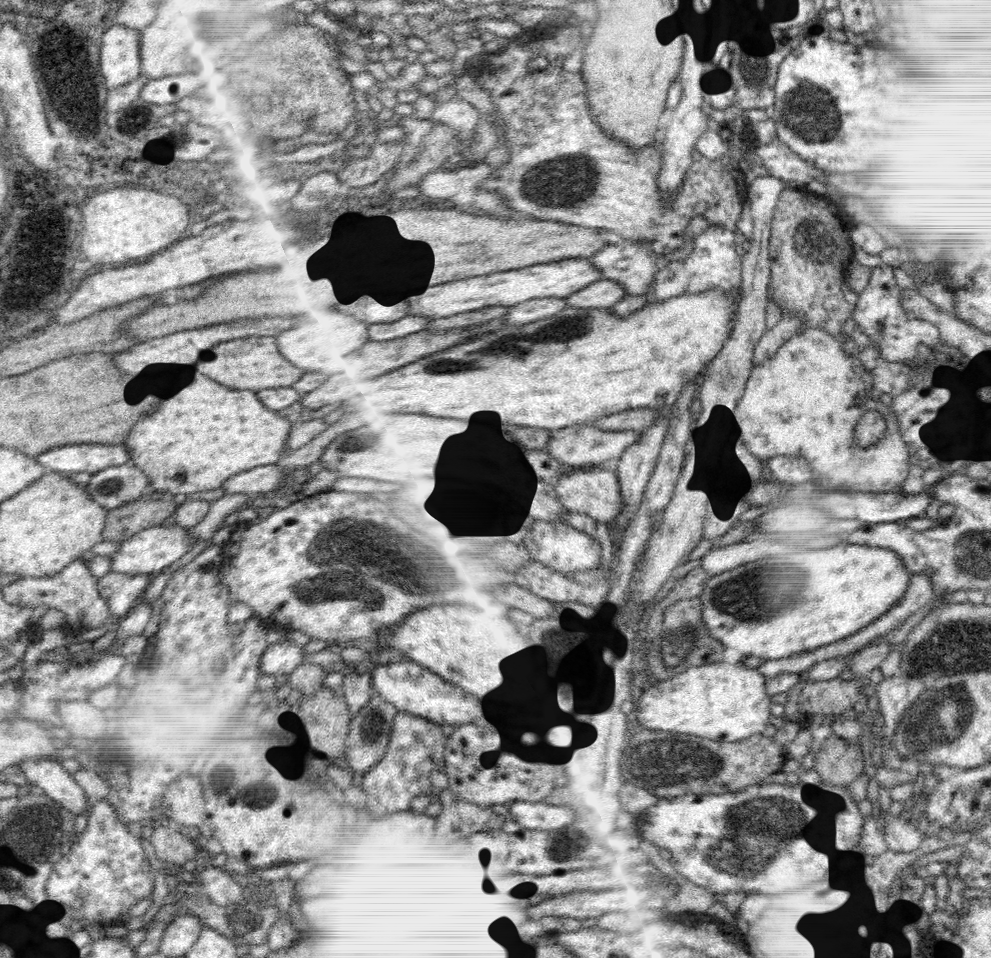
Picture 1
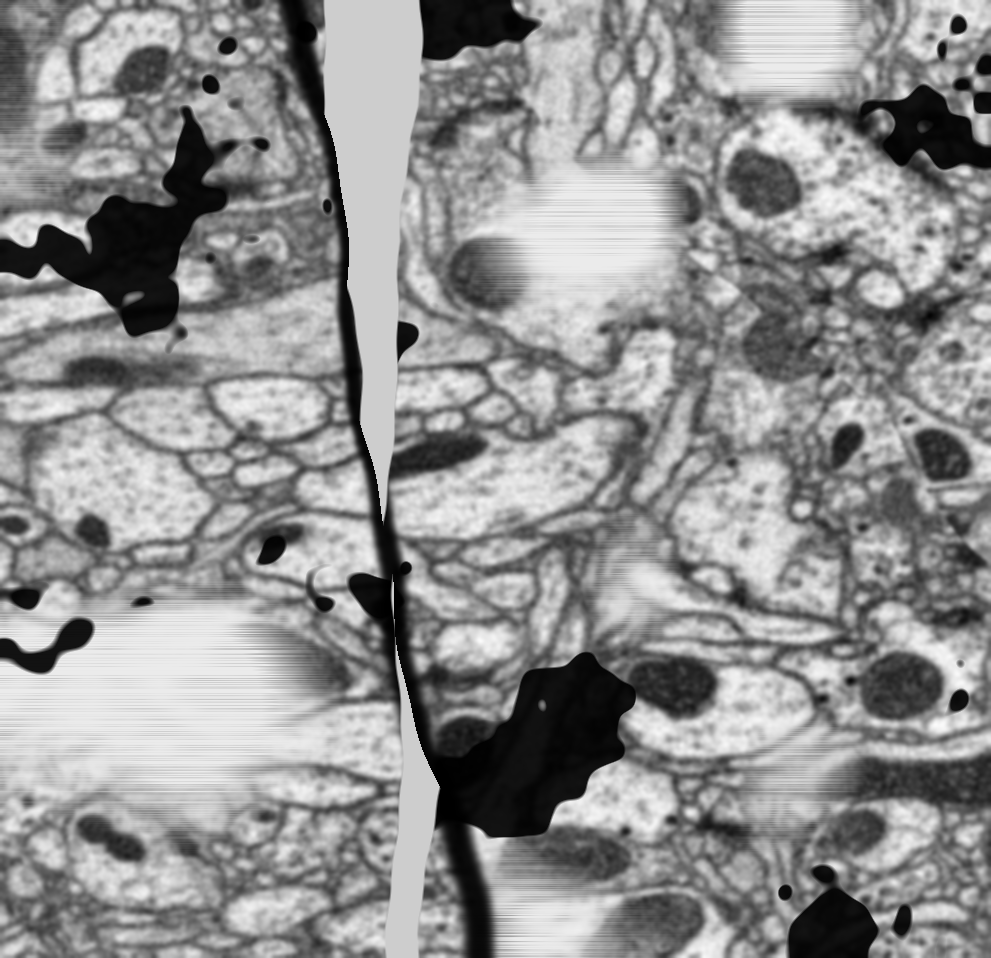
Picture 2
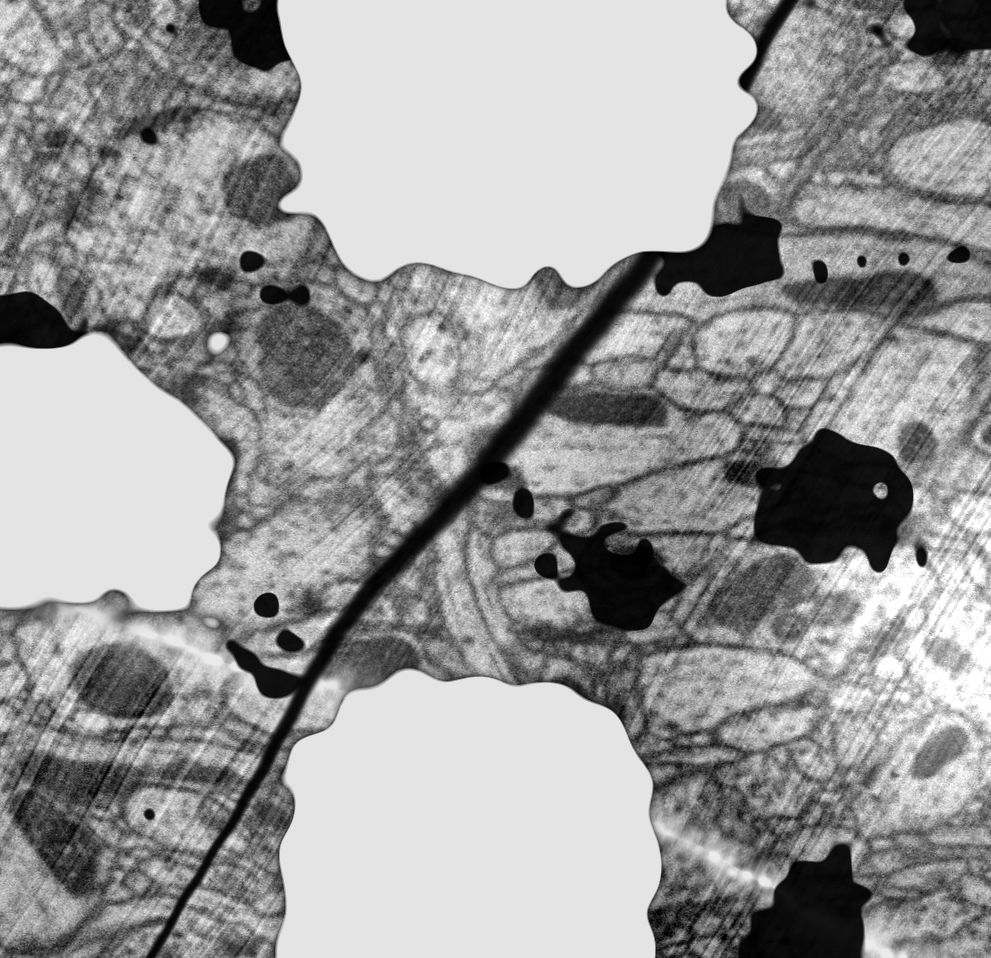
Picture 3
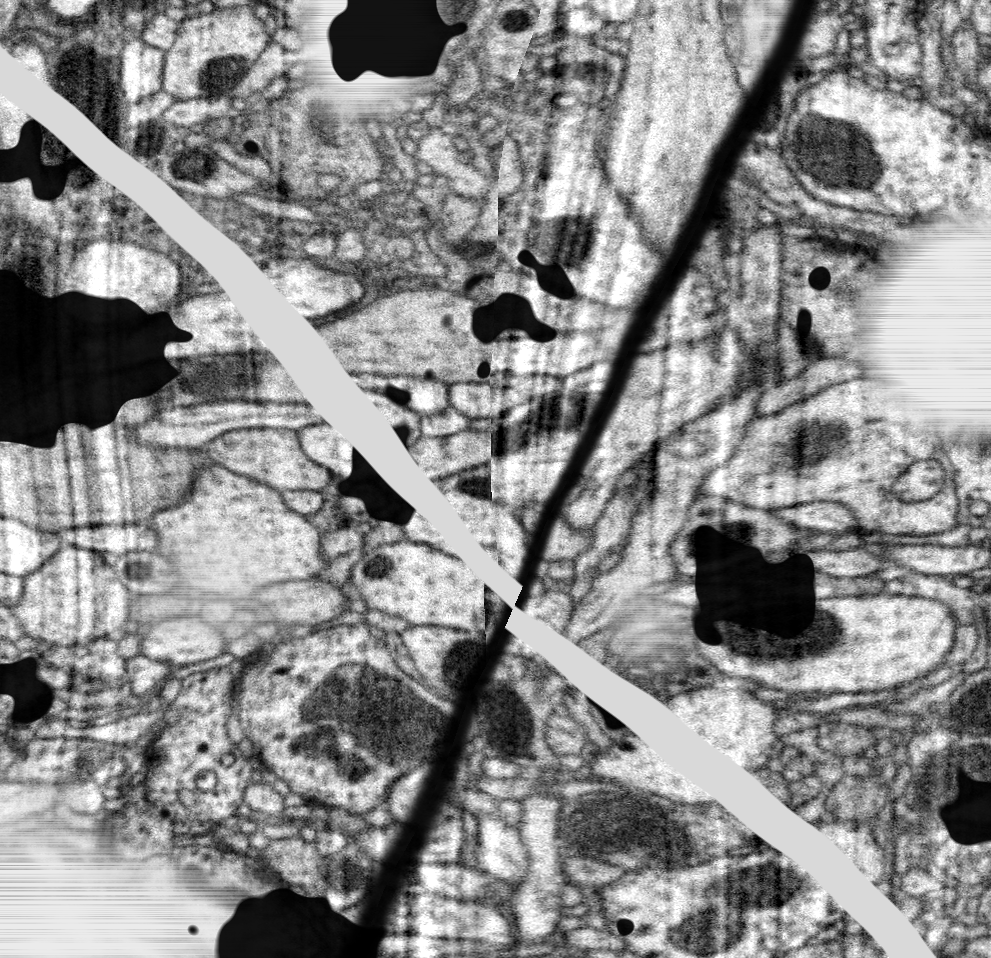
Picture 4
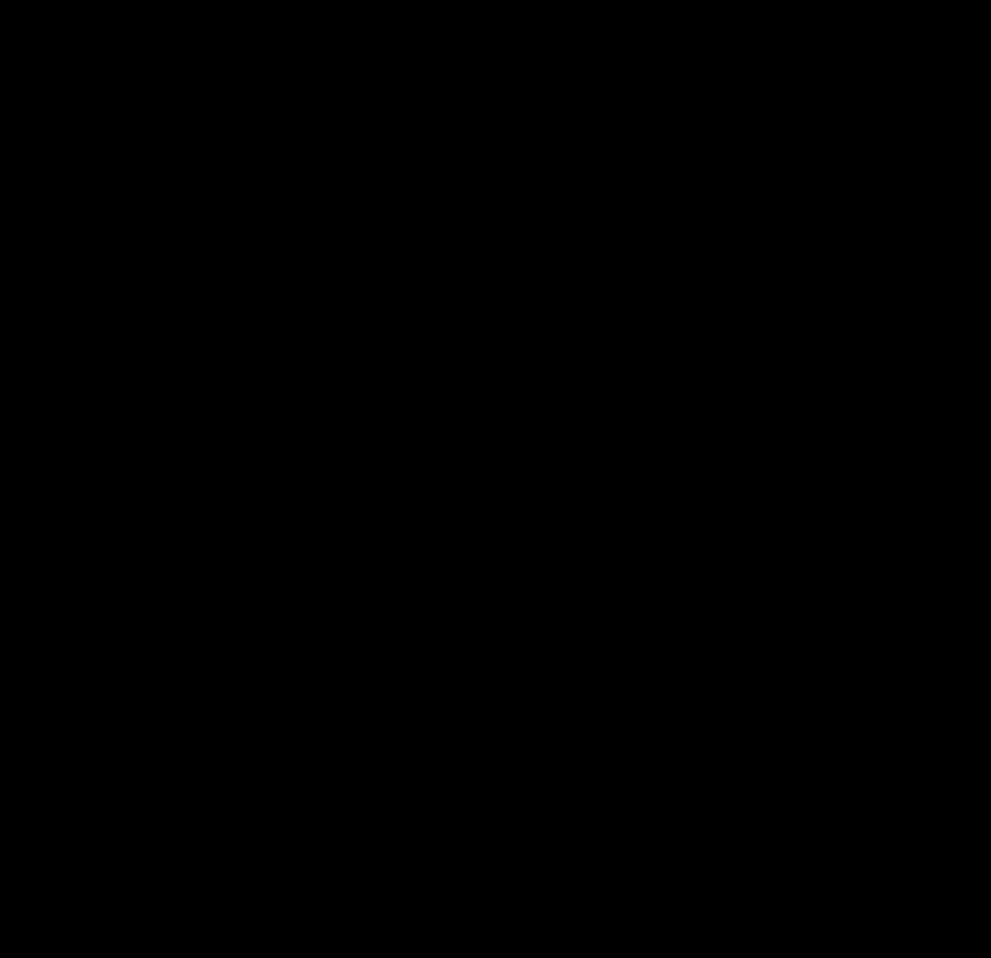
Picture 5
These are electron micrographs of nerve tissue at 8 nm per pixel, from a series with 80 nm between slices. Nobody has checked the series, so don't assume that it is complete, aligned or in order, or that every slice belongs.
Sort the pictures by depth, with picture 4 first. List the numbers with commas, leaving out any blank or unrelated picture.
4, 1, 2, 3

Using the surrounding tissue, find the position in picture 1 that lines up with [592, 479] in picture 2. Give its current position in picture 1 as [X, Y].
[676, 367]

